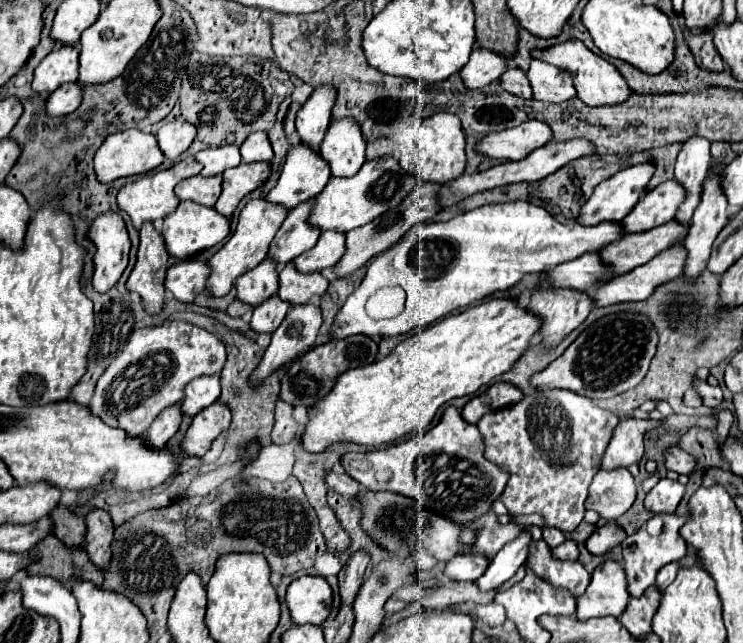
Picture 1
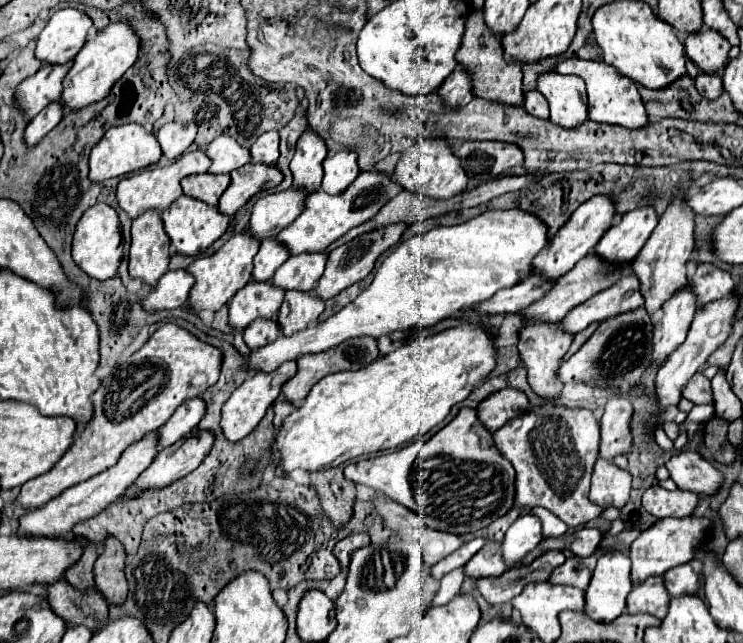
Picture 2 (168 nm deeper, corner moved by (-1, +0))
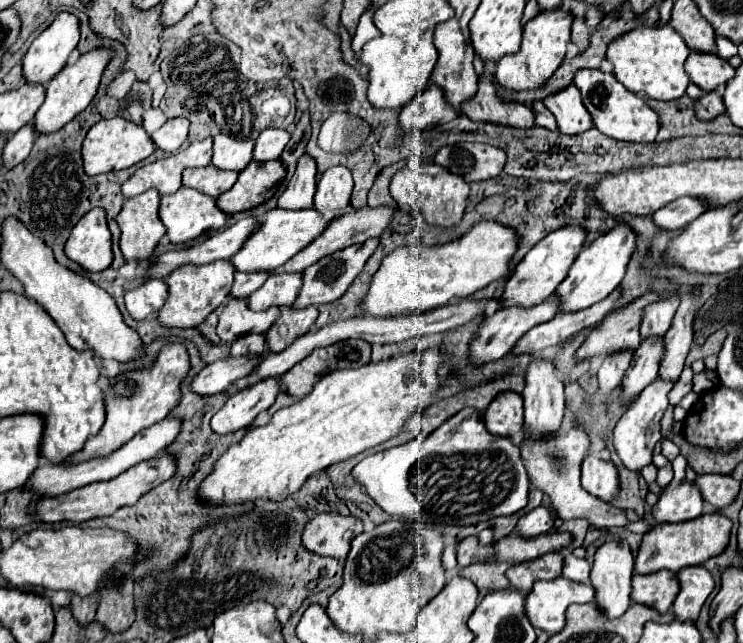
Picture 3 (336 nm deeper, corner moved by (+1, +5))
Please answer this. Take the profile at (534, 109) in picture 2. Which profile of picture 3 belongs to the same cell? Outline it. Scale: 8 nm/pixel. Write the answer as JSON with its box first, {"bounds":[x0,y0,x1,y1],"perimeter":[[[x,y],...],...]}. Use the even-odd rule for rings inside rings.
{"bounds":[532,101,556,131],"perimeter":[[[534,101],[532,103],[532,111],[534,111],[534,121],[540,127],[546,127],[550,131],[556,131],[556,121],[552,117],[552,113],[546,109],[546,105],[542,101]]]}

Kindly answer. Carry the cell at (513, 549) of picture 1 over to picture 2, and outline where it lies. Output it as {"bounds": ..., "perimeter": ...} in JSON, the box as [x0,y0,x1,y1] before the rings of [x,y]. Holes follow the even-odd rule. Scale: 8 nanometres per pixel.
{"bounds":[502,514,542,564],"perimeter":[[[534,514],[520,516],[508,528],[506,538],[502,542],[504,558],[510,564],[518,564],[520,558],[524,558],[524,554],[528,554],[530,550],[534,550],[534,546],[538,546],[540,540],[542,540],[542,524],[540,524],[540,518],[534,516]]]}

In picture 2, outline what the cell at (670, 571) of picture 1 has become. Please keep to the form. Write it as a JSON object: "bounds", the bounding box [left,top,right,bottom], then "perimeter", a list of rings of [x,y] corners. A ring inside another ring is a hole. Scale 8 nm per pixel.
{"bounds":[664,564,698,598],"perimeter":[[[682,564],[678,568],[672,568],[664,574],[666,588],[672,598],[688,596],[698,592],[698,574],[692,570],[690,564]]]}

